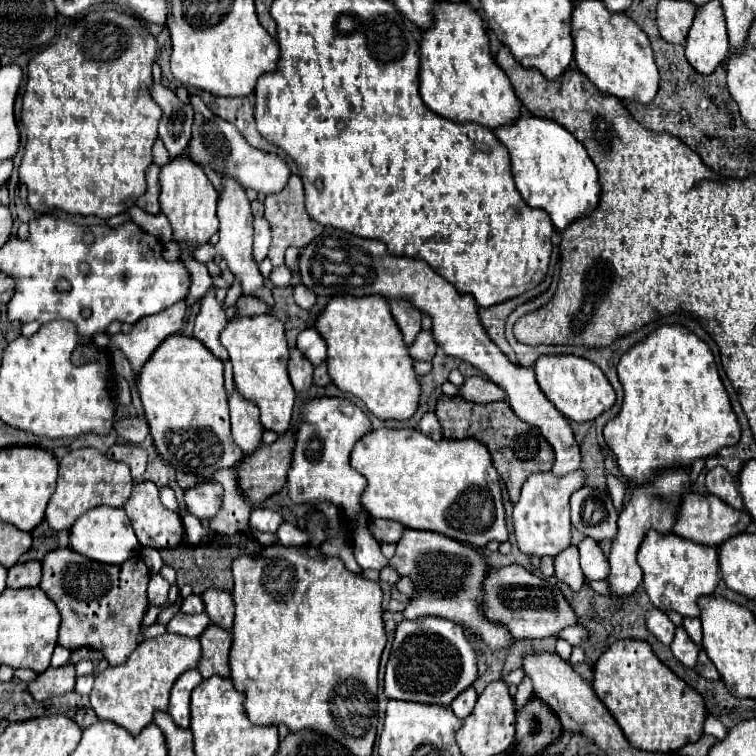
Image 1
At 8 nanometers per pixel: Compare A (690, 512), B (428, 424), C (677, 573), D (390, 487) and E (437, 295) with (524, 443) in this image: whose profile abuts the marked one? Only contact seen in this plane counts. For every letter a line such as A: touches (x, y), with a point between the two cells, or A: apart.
A: apart
B: touches (439, 423)
C: apart
D: touches (482, 443)
E: touches (536, 427)

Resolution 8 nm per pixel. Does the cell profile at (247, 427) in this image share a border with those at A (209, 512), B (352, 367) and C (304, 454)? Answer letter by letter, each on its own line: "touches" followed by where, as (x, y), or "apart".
A: apart
B: apart
C: apart

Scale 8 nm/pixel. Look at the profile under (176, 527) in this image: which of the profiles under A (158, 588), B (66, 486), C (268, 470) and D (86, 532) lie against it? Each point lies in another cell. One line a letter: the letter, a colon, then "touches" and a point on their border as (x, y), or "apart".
A: apart
B: touches (130, 494)
C: apart
D: touches (132, 526)

